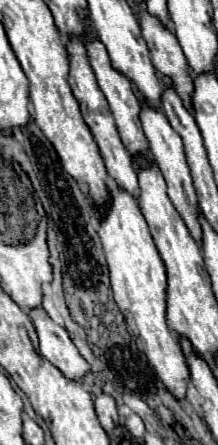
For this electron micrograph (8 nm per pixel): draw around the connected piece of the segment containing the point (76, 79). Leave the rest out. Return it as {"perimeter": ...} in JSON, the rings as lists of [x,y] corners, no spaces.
{"perimeter":[[[68,38],[66,42],[66,50],[70,54],[70,86],[72,86],[72,92],[74,96],[78,98],[80,102],[80,108],[82,108],[82,116],[86,120],[86,124],[90,126],[92,130],[92,136],[96,138],[96,144],[100,148],[100,154],[104,158],[104,164],[106,164],[106,170],[110,174],[110,178],[118,184],[118,188],[126,190],[128,194],[132,194],[134,198],[138,198],[138,174],[132,166],[132,158],[128,154],[128,150],[124,148],[120,136],[118,136],[118,128],[114,124],[114,116],[110,112],[110,106],[104,98],[104,94],[100,92],[98,84],[96,84],[96,78],[94,78],[94,72],[90,68],[90,62],[88,62],[88,56],[86,56],[86,48],[84,44],[78,40],[78,38]]]}

